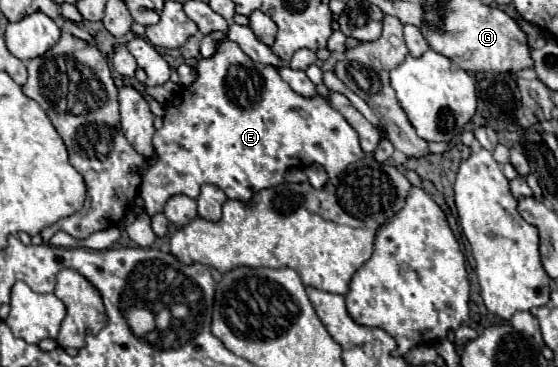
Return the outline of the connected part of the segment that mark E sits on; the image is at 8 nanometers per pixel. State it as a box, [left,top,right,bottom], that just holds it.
[140,39,364,217]

